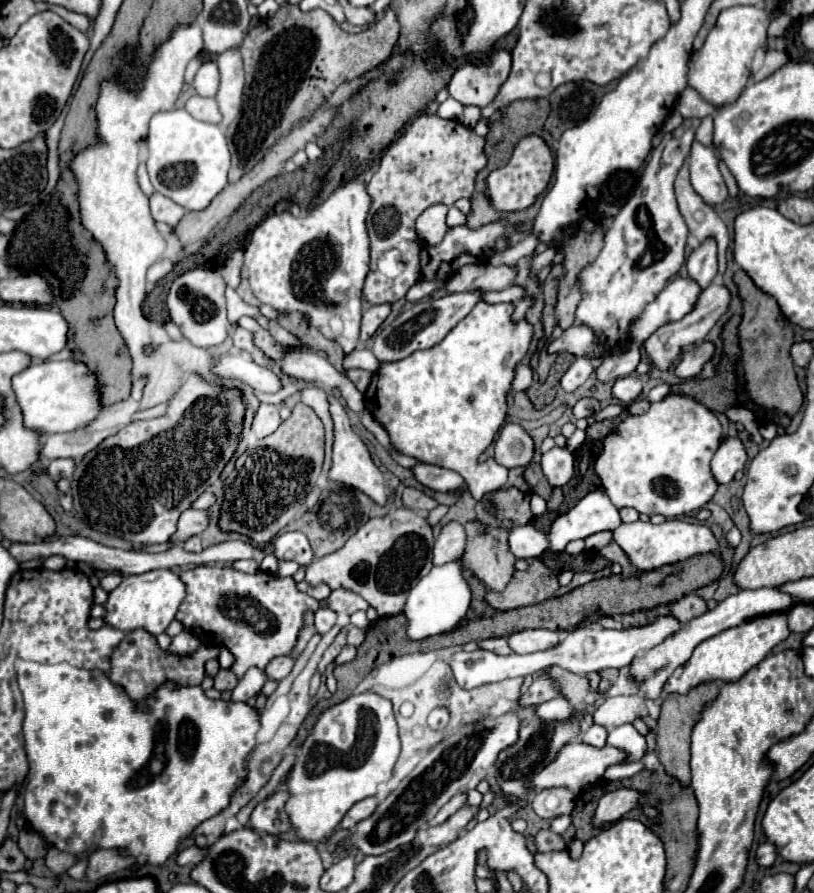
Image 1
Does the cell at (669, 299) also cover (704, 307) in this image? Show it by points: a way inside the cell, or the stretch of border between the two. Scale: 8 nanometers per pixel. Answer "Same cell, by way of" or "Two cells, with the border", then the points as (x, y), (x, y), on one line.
Two cells, with the border (642, 345), (656, 329), (669, 324), (669, 322), (681, 320), (683, 316), (691, 312), (702, 290)

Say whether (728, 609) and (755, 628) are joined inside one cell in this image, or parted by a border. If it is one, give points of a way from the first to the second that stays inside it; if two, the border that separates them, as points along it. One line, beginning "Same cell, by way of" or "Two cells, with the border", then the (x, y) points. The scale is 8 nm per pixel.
Two cells, with the border (694, 652), (694, 649), (705, 640), (729, 628), (739, 626), (739, 624), (751, 620), (751, 618), (786, 613)

